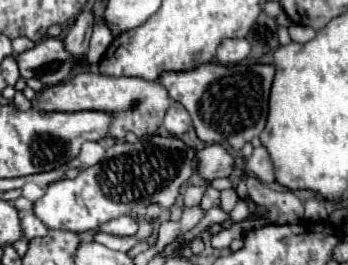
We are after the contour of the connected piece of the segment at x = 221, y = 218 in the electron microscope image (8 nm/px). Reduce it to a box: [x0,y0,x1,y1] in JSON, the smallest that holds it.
[185,206,229,242]

